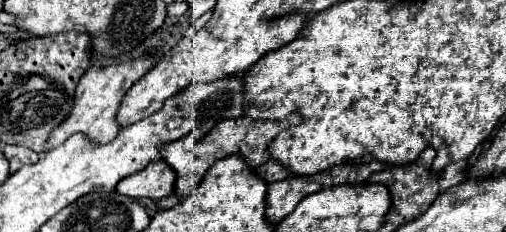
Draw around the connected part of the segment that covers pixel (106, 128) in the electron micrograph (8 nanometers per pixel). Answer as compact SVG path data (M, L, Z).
M148 55L148 57L136 59L136 61L130 61L130 63L122 63L122 65L116 65L116 67L86 71L82 81L78 83L76 97L74 97L74 109L72 109L70 117L66 117L66 121L62 121L62 125L58 125L58 129L54 129L54 133L50 133L50 141L46 143L44 151L50 151L50 149L62 145L74 133L86 135L90 139L90 143L94 143L94 145L110 143L120 131L120 127L116 123L116 111L120 107L122 97L152 65L154 65L154 57Z

